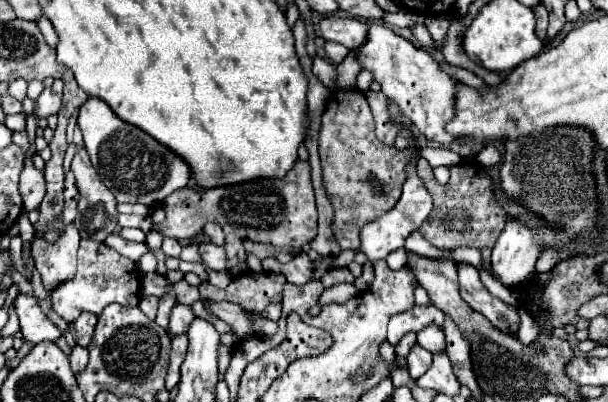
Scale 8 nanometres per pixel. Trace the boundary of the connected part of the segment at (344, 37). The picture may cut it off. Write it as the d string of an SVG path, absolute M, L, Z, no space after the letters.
M329 16L321 20L319 36L331 42L339 42L349 50L355 50L367 42L367 22L357 18Z

